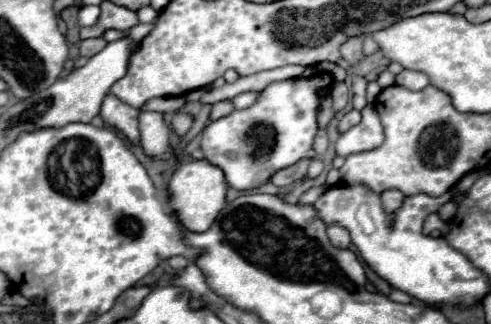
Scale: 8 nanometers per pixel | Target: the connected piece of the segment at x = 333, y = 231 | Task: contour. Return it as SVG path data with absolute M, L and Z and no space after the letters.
M330 225L328 227L328 237L332 241L332 245L336 245L338 249L348 249L350 247L350 235L346 229L338 227L338 225Z

